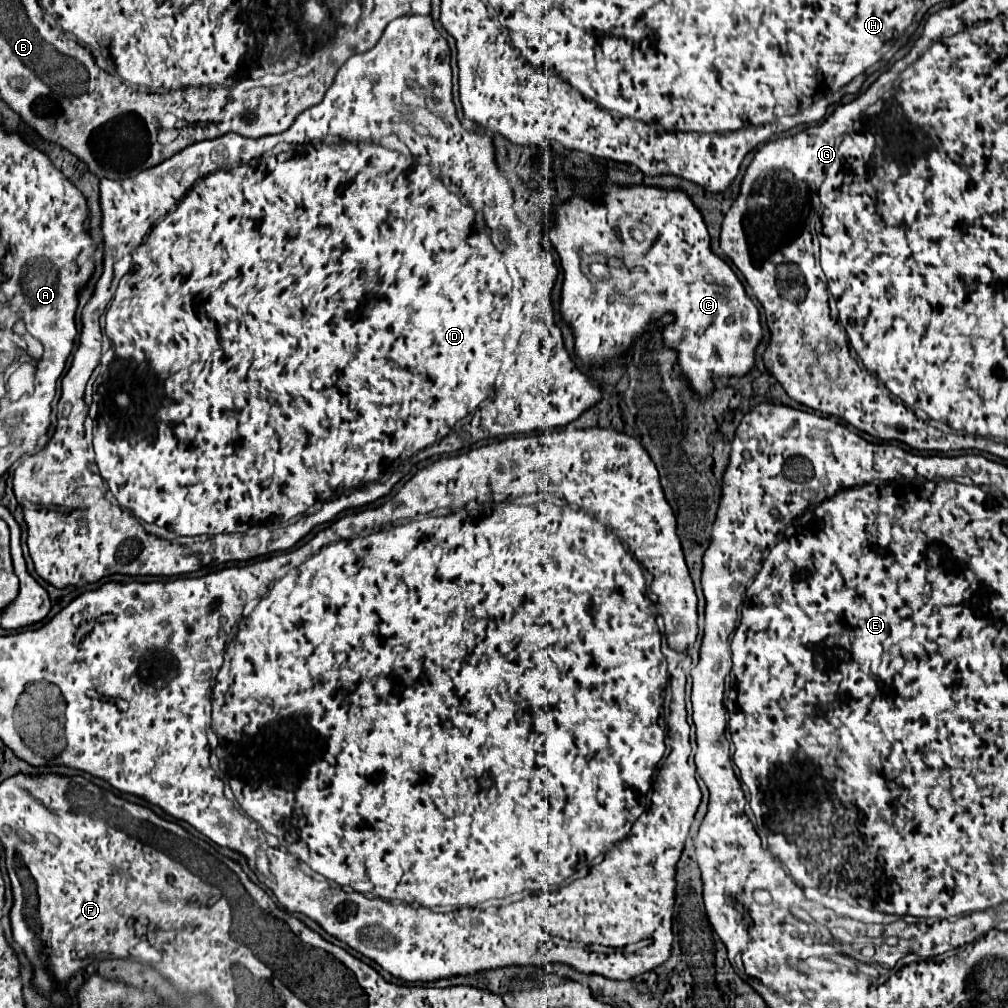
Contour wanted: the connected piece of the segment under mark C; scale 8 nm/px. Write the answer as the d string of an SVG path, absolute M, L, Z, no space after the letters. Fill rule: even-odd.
M607 186L607 190L603 190L607 196L605 196L605 204L593 204L589 200L583 200L583 198L571 198L567 204L559 206L559 210L555 212L555 226L547 232L549 240L553 242L559 258L561 258L561 266L563 266L563 272L565 272L565 280L563 280L563 294L561 294L561 314L565 318L565 322L571 326L573 334L575 334L575 352L577 356L581 356L583 362L589 362L589 364L601 364L609 358L619 358L623 356L631 346L633 346L633 338L637 338L639 334L645 332L645 328L651 324L651 320L657 320L661 318L663 314L671 312L675 316L675 322L669 324L665 330L663 330L663 338L665 338L665 344L671 346L673 350L679 352L679 366L683 370L683 376L689 380L689 384L693 386L693 390L701 396L709 394L713 390L713 380L711 376L743 376L751 370L753 362L755 362L755 348L761 340L761 322L759 322L759 310L757 306L751 302L751 298L745 294L745 288L743 284L739 282L739 278L735 276L735 272L729 268L729 264L715 256L711 252L711 246L709 246L709 232L707 232L707 226L703 222L703 216L701 212L695 208L695 204L689 200L689 196L681 190L661 190L661 188L651 188L651 186ZM599 256L603 256L605 260L609 258L615 258L615 260L621 260L625 266L631 266L631 268L639 268L639 280L629 286L629 288L619 288L619 292L611 290L611 286L607 284L597 284L597 282L591 282L583 272L583 260L597 260Z

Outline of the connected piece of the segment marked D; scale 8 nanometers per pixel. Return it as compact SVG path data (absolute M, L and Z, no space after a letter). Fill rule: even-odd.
M401 16L401 18L397 18L397 20L393 20L393 22L391 22L391 24L389 24L389 26L387 26L387 28L385 28L385 32L383 32L383 36L381 36L381 40L379 40L379 42L377 42L377 46L375 46L375 48L371 48L371 50L369 50L369 52L365 52L365 54L355 54L355 56L351 56L351 58L349 58L349 60L347 60L347 62L345 62L345 66L341 66L341 70L339 70L339 72L337 72L337 78L335 78L335 82L333 82L333 86L331 86L331 88L329 88L329 90L327 90L327 94L325 94L325 98L323 98L323 100L321 100L321 102L319 102L319 104L317 104L317 106L313 106L313 108L307 108L307 110L305 110L305 112L303 112L303 114L301 114L301 116L299 116L299 118L295 118L295 122L293 122L293 124L291 124L291 128L289 128L289 130L285 130L285 132L281 132L281 134L277 134L277 136L263 136L263 138L257 138L257 140L249 140L249 138L243 138L243 136L239 136L239 134L235 134L235 132L227 132L227 134L223 134L223 136L219 136L219 138L215 138L215 140L203 140L203 142L197 142L197 144L191 144L191 146L187 146L187 148L185 148L185 150L181 150L181 152L179 152L179 154L173 154L173 156L171 156L171 158L167 158L167 160L163 160L163 162L161 162L161 166L153 166L153 168L149 168L149 170L143 170L143 172L139 172L139 174L137 174L137 176L135 176L135 178L125 178L125 180L111 180L111 178L103 178L103 180L101 180L101 210L103 210L103 222L101 222L101 230L103 230L103 238L105 238L105 274L103 274L103 276L101 276L101 280L99 280L99 282L97 282L97 288L95 288L95 294L93 294L93 298L91 298L91 300L89 300L89 302L87 302L87 306L85 306L85 308L83 308L83 332L81 332L81 340L79 340L79 348L77 348L77 352L75 352L75 356L73 356L73 364L71 364L71 368L69 368L69 372L67 372L67 374L65 374L65 378L63 378L63 382L61 382L61 398L59 398L59 404L57 404L57 430L55 430L55 434L53 434L53 438L51 438L51 442L49 442L49 444L47 444L47 446L45 446L45 448L41 448L41 450L39 450L39 452L35 452L35 454L33 454L33 456L31 456L31 458L27 458L27 460L25 460L25 462L23 462L23 464L21 464L21 466L19 466L19 468L17 468L17 470L15 470L15 476L13 476L13 492L15 492L15 498L17 498L17 502L19 502L19 506L21 506L21 508L23 508L23 514L25 514L25 522L27 522L27 546L29 546L29 554L31 554L31 558L33 558L33 564L35 564L35 570L37 570L37 574L39 574L39 576L41 576L41 578L43 578L43 580L45 580L45 582L49 582L49 584L51 584L51 586L55 586L55 588L67 588L67 586L83 586L83 584L95 584L95 582L97 582L97 580L101 580L101 578L105 578L105 576L113 576L113 574L123 574L123 576L147 576L147 574L149 574L149 576L179 576L179 574L191 574L191 572L195 572L195 570L199 570L199 568L203 568L203 566L209 566L209 564L213 564L213 562L221 562L221 564L223 564L223 562L229 562L229 560L239 560L239 562L243 562L243 560L251 560L251 558L257 558L257 556L265 556L265 554L271 554L271 552L281 552L281 550L287 550L287 548L291 548L291 546L295 546L295 544L297 544L297 542L299 542L299 540L301 540L301 538L303 538L303 536L307 536L307 534L309 534L309 532L311 532L311 530L313 530L313 528L315 528L315 526L317 526L317 524L323 524L323 522L331 522L331 520L333 520L333 518L335 518L335 516L337 516L337 514L339 514L339 512L343 512L343 510L347 510L347 508L361 508L361 506L367 506L367 504L371 504L371 502L375 502L375 500L379 500L379 498L383 498L383 496L387 496L387 494L389 494L389 492L391 492L391 488L393 488L393 486L395 486L395 484L397 484L397 482L399 482L399 480L401 480L401 478L403 478L403 476L405 476L405 474L407 474L407 472L409 472L409 468L411 468L411 464L409 464L409 466L403 466L403 468L399 468L399 466L401 466L401 464L403 464L403 462L405 462L405 460L409 460L409 458L411 458L411 456L415 456L415 454L417 454L417 452L421 452L421 458L429 458L429 456L433 456L433 454L439 454L439 450L447 450L447 452L453 452L453 450L461 450L461 448L469 448L469 446L471 446L471 444L475 444L475 442L477 442L477 440L483 440L483 438L495 438L495 436L501 436L501 434L503 434L503 436L511 436L511 434L527 434L527 432L535 432L535 430L551 430L551 428L557 428L557 426L567 426L567 424L569 424L569 422L573 422L573 420L577 420L577 418L579 418L579 416L581 416L581 414L583 414L583 412L585 412L585 410L589 410L589 408L593 408L593 406L595 406L595 404L597 404L597 402L601 402L601 388L599 388L599 384L597 384L597 382L595 382L595 380L593 380L593 378L589 378L589 376L585 376L585 374L581 374L581 372L579 372L579 370L577 370L577 368L575 368L575 364L573 364L573 360L571 360L571 356L569 356L569 352L567 352L567 350L565 350L565 344L563 344L563 336L561 336L561 330L559 330L559 328L557 328L557 324L555 324L555 318L553 318L553 308L551 308L551 292L553 292L553 286L555 286L555 280L557 280L557 274L559 274L559 270L557 270L557 266L555 266L555 262L553 262L553 258L551 258L551 254L549 254L549 252L547 252L547 250L545 250L545 242L543 242L543 230L545 230L545 227L551 227L551 226L552 226L552 220L551 220L551 217L550 217L550 216L551 216L551 214L549 214L549 216L547 216L547 218L545 218L545 214L541 214L541 212L539 212L539 210L535 210L535 214L531 214L531 226L529 226L529 228L527 228L527 226L523 226L523 224L521 224L521 222L519 222L519 218L517 218L517 214L515 214L515 210L513 210L513 198L511 198L511 186L509 186L509 182L507 182L507 178L505 178L505 174L503 174L503 172L501 172L501 170L499 170L499 166L497 166L497 162L495 162L495 146L493 146L493 142L491 142L491 136L489 136L489 134L479 134L479 132L471 132L471 130L465 130L465 128L463 128L463 124L461 124L461 122L459 122L459 118L457 118L457 110L455 110L455 104L453 104L453 96L451 96L451 66L449 66L449 62L451 62L451 50L449 50L449 46L447 46L447 40L445 40L445 38L443 38L443 34L441 34L441 32L439 32L439 30L437 30L437 28L435 28L435 24L433 24L433 18L431 18L431 16ZM393 128L401 128L401 130L399 130L399 134L397 134L397 136L399 136L399 138L401 138L401 140L403 140L403 142L405 142L405 144L407 144L407 146L409 146L409 150L411 150L411 154L413 154L413 156L425 156L425 154L427 154L427 156L429 156L429 158L431 158L431 164L433 164L433 166L437 166L437 168L441 168L441 170L443 170L443 174L447 174L447 176L449 176L449 178L451 178L451 182L453 182L453 184L455 184L455 186L457 186L457 190L459 190L459 186L463 186L463 192L459 192L459 194L451 194L451 192L449 192L449 190L447 190L447 188L445 188L445 186L443 186L443 182L441 182L441 180L439 180L439 178L435 178L435 176L433 176L433 174L431 174L431 168L429 168L429 166L423 166L423 164L419 164L419 162L415 162L415 158L414 158L414 157L413 157L413 156L412 156L412 155L411 155L411 154L410 154L410 155L409 155L409 156L406 156L406 155L405 155L405 154L401 154L401 153L399 153L399 152L397 152L397 151L393 151L393 150L390 150L390 149L388 149L388 148L386 148L386 147L384 147L384 146L379 146L379 144L373 144L373 140L377 140L377 138L383 138L383 136L389 136L389 135L391 135L391 134L393 134L393 133L394 133L394 132L393 132ZM279 144L295 144L295 146L297 146L297 144L311 144L311 146L299 146L299 150L289 150L289 146L279 146ZM275 148L279 148L279 150L283 150L283 154L267 154L267 150L275 150ZM127 254L131 254L131 260L133 260L133 262L131 262L131 270L129 270L129 272L127 272L127 274L125 274L125 276L123 276L123 278L121 278L121 280L119 280L119 286L117 286L117 292L115 292L115 296L113 296L113 295L112 295L112 293L111 293L111 290L109 290L109 286L111 286L111 280L113 280L113 264L115 264L115 262L117 262L117 260L121 260L121 258L123 258L123 256L127 256ZM103 314L105 314L105 334L107 334L107 338L109 338L109 342L111 342L111 348L113 348L113 354L115 354L115 358L113 358L113 360L111 360L111 364L109 364L109 368L107 368L107 372L105 372L105 374L103 374L103 376L101 376L101 378L99 378L99 380L97 380L97 382L95 382L95 386L93 386L93 404L91 404L91 408L89 408L89 416L91 416L91 418L93 418L93 446L95 446L95 464L97 464L97 468L99 468L99 474L101 474L101 478L99 478L99 474L91 474L91 472L89 472L89 468L87 468L87 440L85 440L85 438L83 438L83 418L87 418L87 404L85 404L85 400L83 400L83 394L85 394L85 386L87 386L87 380L89 380L89 376L91 376L91 374L93 374L93 370L95 370L95 368L97 368L97 364L99 364L99 358L101 358L101 316L103 316ZM469 414L472 414L472 416L473 416L473 418L471 418L471 420L469 420L469 424L465 424L465 426L459 426L459 422L461 422L461 420L463 420L463 418L467 418L467 416L469 416ZM385 472L393 472L393 474L391 474L391 478L389 478L389 480L387 480L387 482L383 482L383 484L381 484L381 482L377 482L377 480L379 480L379 478L381 478L381 476L383 476L383 474L385 474ZM103 480L105 480L105 482L107 482L107 486L109 486L109 490L111 490L111 494L113 494L113 496L115 496L115 498L117 498L117 502L119 502L119 504L121 504L121 506L123 506L123 508L127 508L127 510L123 510L123 508L121 508L121 506L115 506L115 504L111 504L111 502L107 502L107 500L105 500L105 482L103 482ZM315 504L319 504L319 510L317 510L317 512L315 512L315 514L305 514L305 512L307 512L307 510L309 510L309 508L311 508L311 506L315 506ZM137 518L139 518L139 520L143 520L143 522L149 522L149 524L157 524L157 526L163 526L163 528L167 528L167 530L171 530L171 532L175 532L175 534L179 534L179 536L201 536L201 534L205 534L205 536L217 536L217 534L233 534L233 532L247 532L247 530L249 530L249 528L251 528L251 530L249 530L249 532L247 532L247 534L237 534L237 536L225 536L225 550L221 550L221 546L219 546L219 548L217 548L217 544L215 544L215 542L211 542L211 540L195 540L195 542L189 542L189 544L187 544L187 542L185 542L185 544L181 544L181 542L169 542L169 540L165 540L165 538L159 538L159 536L153 536L153 534L147 534L147 532L145 532L145 528L143 528L143 526L141 526L141 522L139 522L139 520L137 520Z

